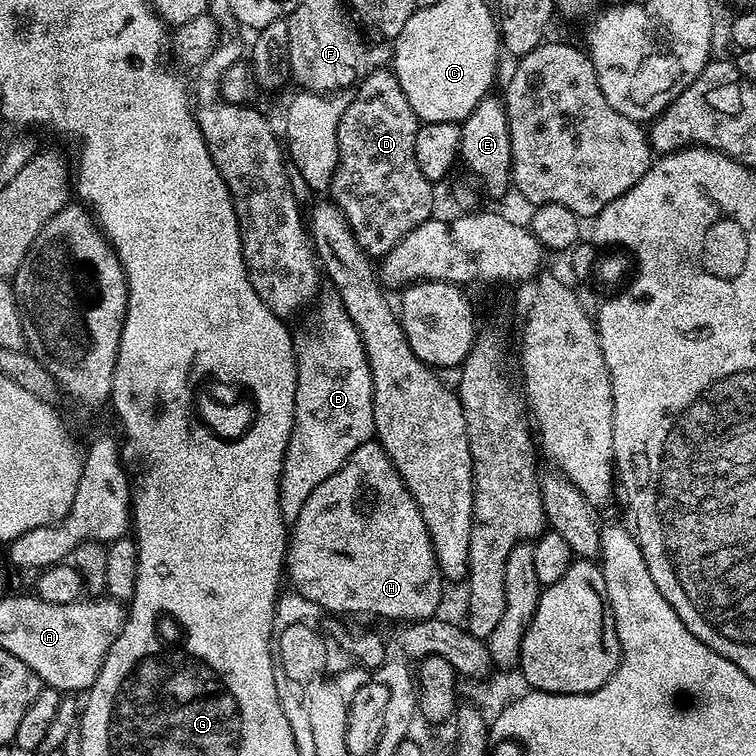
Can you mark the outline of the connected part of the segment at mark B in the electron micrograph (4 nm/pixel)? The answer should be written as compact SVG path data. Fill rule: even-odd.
M335 291L326 292L315 305L316 313L308 324L308 332L297 335L294 340L294 426L280 475L280 513L288 526L298 518L302 506L306 506L306 498L310 498L313 490L322 486L330 474L338 471L348 461L350 454L358 450L358 446L373 439L376 430L372 371L364 343Z

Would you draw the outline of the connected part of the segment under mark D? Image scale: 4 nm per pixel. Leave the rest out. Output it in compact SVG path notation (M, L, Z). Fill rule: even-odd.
M385 68L374 69L355 85L356 97L353 95L349 99L342 122L338 122L338 166L330 185L331 199L340 208L358 246L362 246L362 250L373 258L383 258L394 246L398 246L398 242L402 242L402 238L406 238L406 234L434 216L433 181L427 180L422 170L418 170L418 158L414 158L414 138L421 121L417 120L410 102L406 102L406 94L402 94L395 71Z

